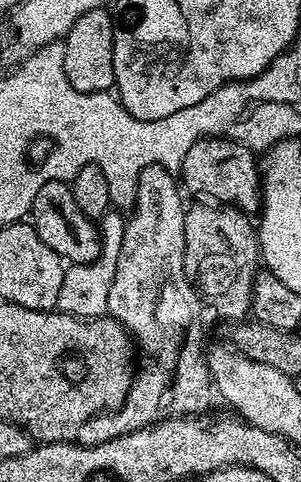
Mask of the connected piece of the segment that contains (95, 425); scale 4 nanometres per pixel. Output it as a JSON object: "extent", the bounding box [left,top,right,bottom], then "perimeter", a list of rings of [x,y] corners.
{"extent":[75,164,214,446],"perimeter":[[[160,164],[146,166],[138,178],[136,187],[136,203],[130,209],[124,226],[122,250],[118,254],[118,266],[114,274],[114,282],[110,282],[110,302],[107,315],[117,320],[128,329],[135,347],[144,351],[148,365],[135,373],[132,389],[126,394],[122,406],[110,412],[90,418],[78,429],[75,443],[86,446],[98,446],[102,442],[110,442],[115,436],[125,436],[146,428],[150,424],[158,424],[162,420],[199,416],[207,413],[207,408],[214,400],[214,385],[208,369],[206,344],[203,344],[204,332],[200,329],[200,293],[189,280],[184,269],[186,254],[186,226],[184,214],[186,200],[180,197],[181,185],[177,177]]]}

